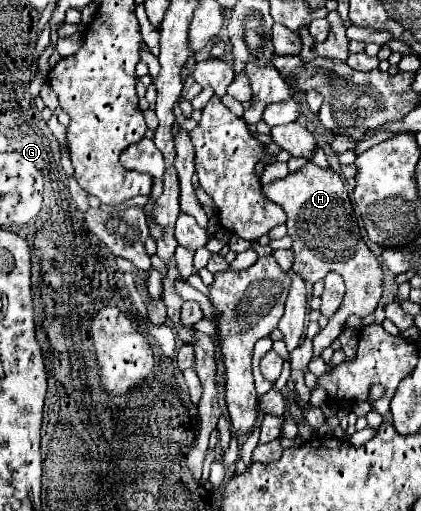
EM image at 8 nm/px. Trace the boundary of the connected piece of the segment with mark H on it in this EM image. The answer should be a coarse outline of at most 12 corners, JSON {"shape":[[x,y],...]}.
{"shape":[[306,164],[264,186],[288,216],[294,272],[338,272],[346,296],[314,356],[382,298],[342,178]]}

